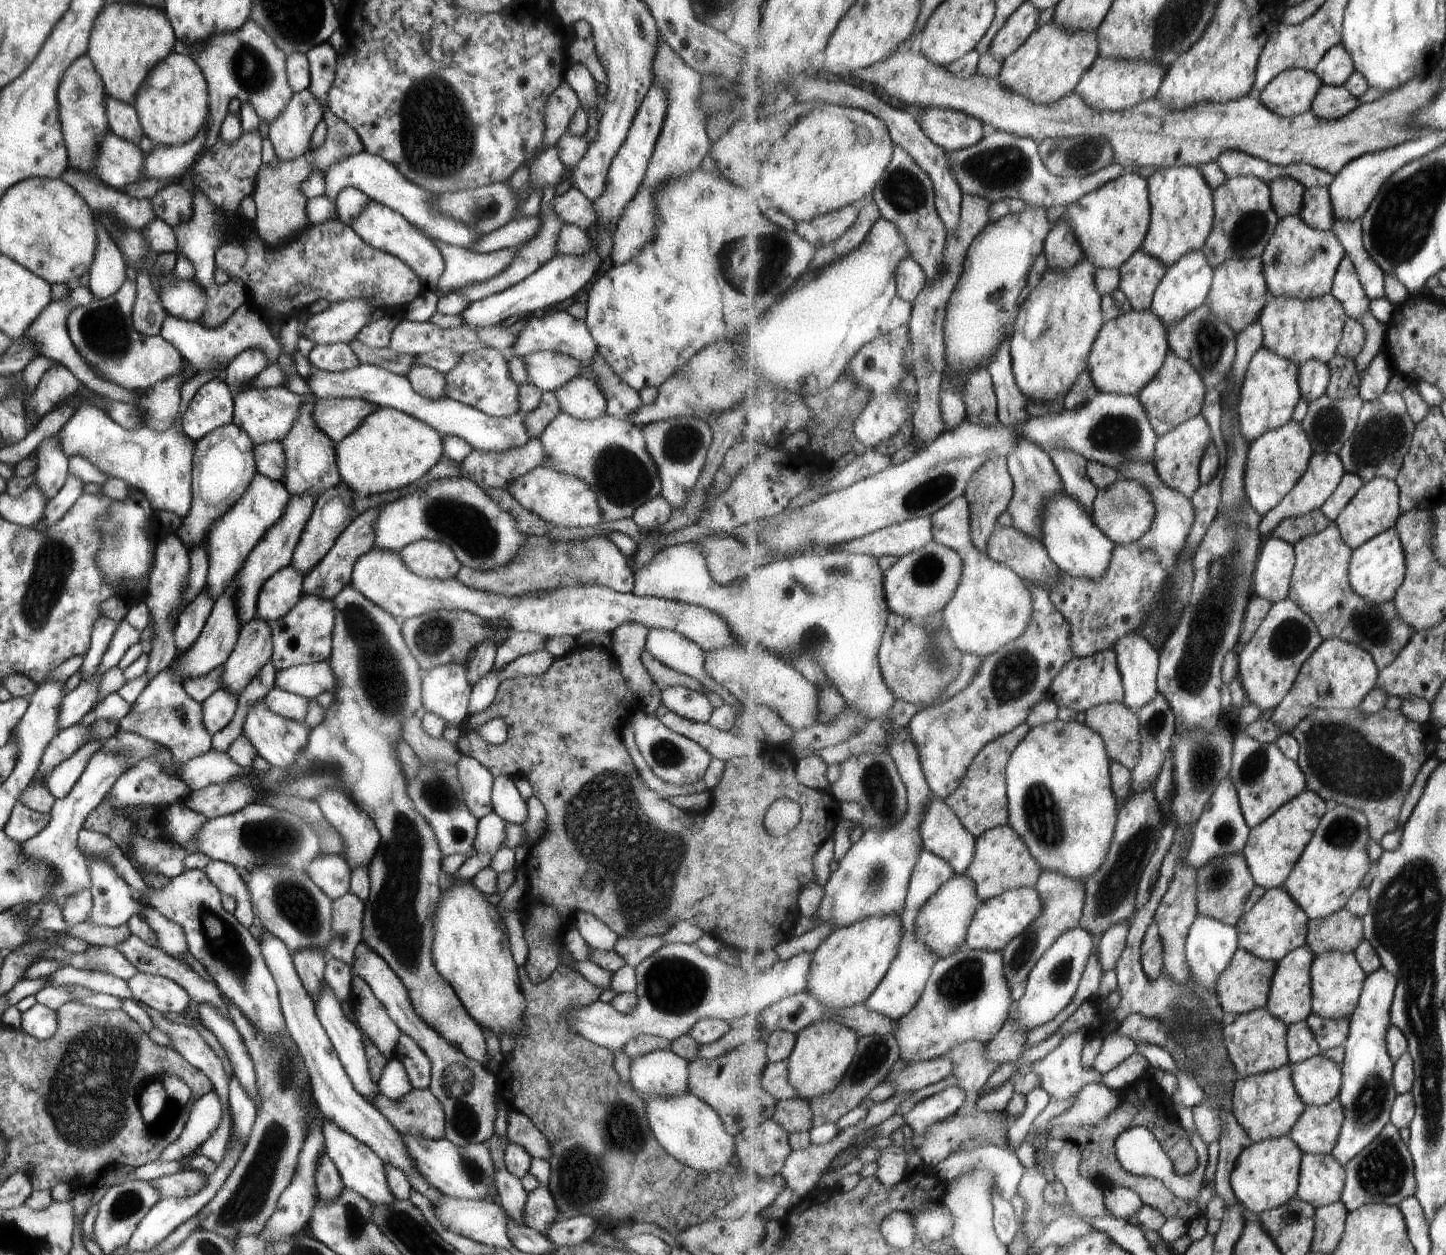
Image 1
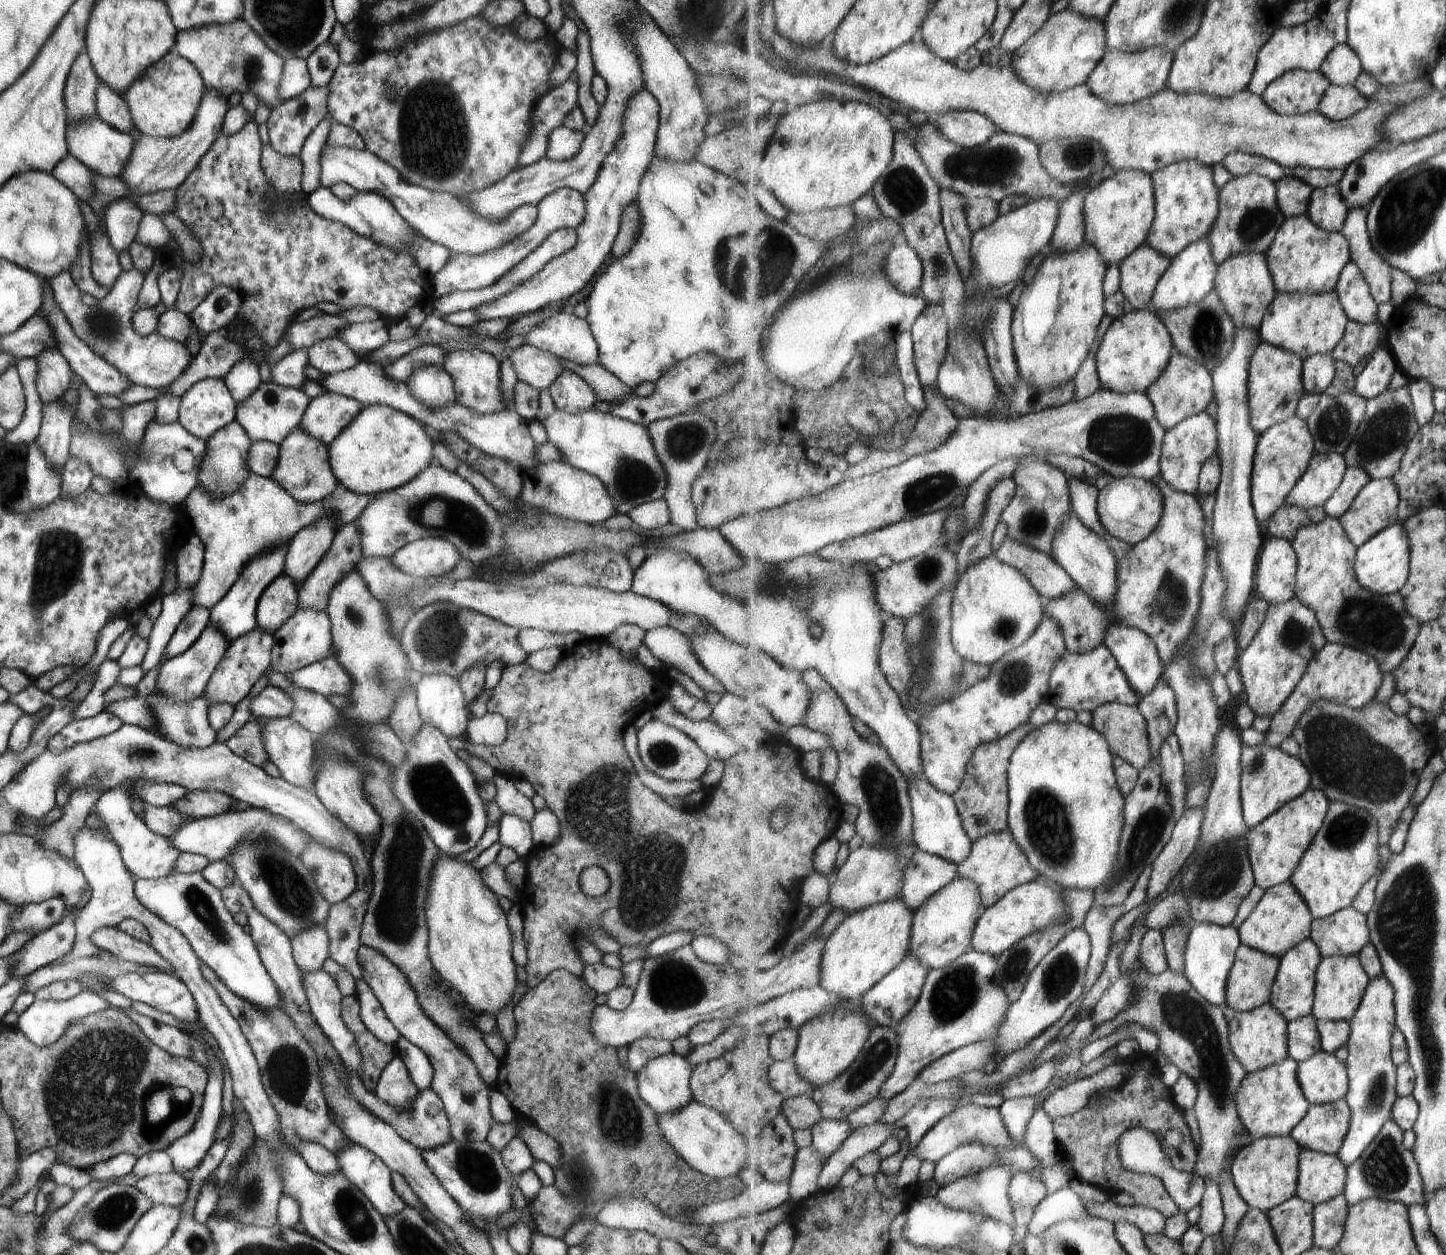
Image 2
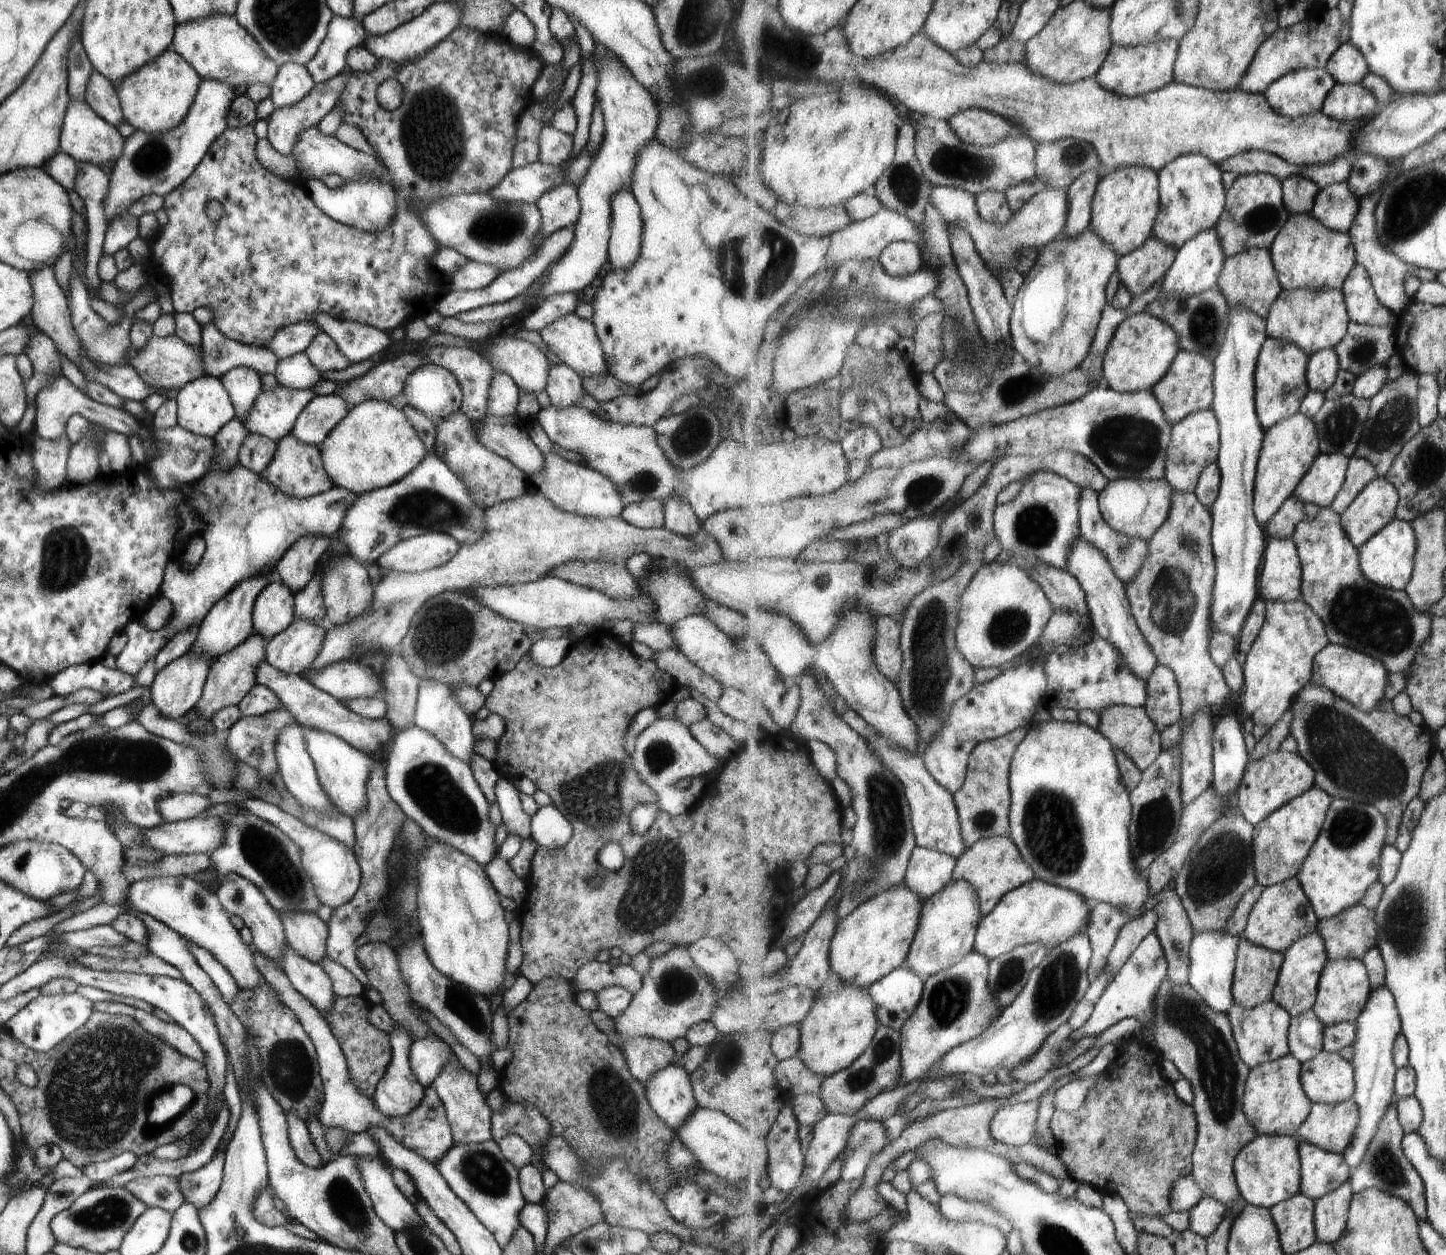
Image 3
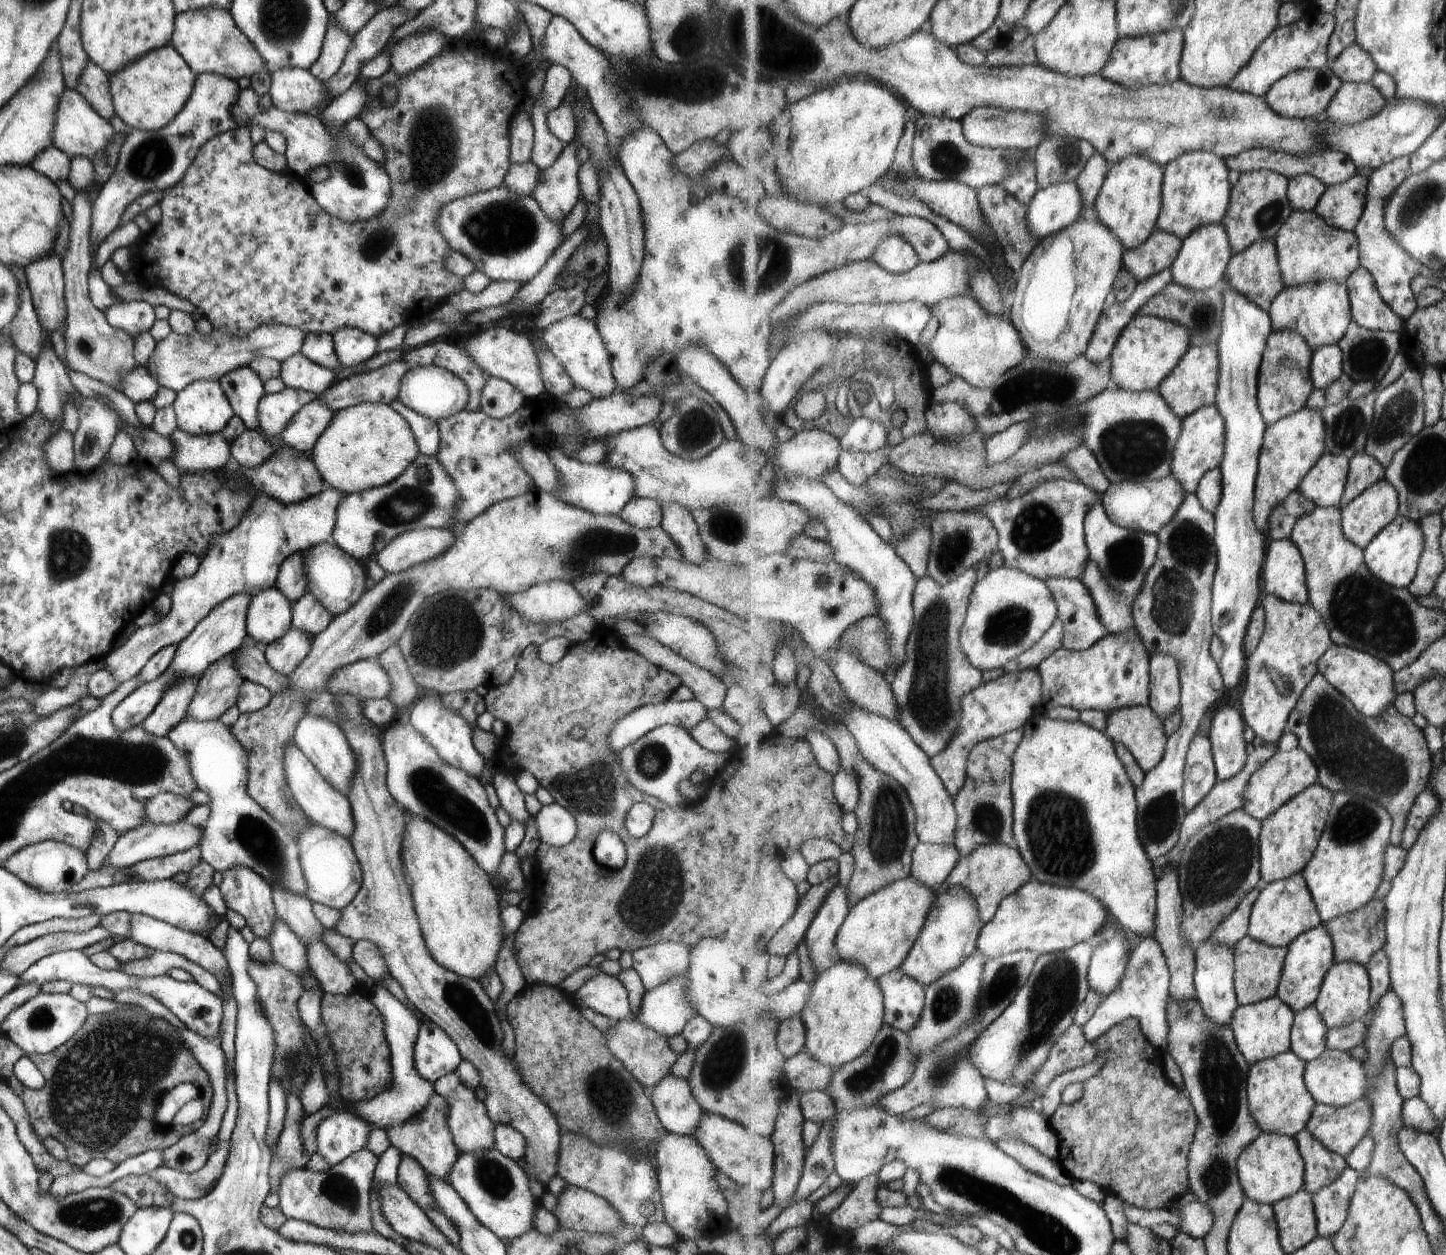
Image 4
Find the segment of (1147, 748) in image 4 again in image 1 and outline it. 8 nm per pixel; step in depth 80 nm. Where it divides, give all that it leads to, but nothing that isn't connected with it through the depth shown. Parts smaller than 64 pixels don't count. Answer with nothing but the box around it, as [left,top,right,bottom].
[1084,702,1142,770]

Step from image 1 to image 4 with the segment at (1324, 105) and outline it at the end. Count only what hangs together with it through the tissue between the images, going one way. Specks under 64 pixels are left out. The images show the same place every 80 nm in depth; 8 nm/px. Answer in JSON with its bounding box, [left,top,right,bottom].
[1325,83,1388,125]

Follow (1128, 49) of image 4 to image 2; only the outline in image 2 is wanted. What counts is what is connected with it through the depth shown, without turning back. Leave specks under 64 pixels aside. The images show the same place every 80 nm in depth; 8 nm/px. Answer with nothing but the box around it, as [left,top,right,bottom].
[1086,47,1174,105]

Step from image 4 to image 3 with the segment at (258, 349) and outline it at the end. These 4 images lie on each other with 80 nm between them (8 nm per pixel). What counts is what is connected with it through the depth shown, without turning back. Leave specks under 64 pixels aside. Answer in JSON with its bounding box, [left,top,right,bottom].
[123,321,320,392]

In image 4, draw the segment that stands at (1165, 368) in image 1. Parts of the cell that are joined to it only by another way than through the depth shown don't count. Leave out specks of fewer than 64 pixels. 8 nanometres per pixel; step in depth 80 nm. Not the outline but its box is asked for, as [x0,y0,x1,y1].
[1157,346,1219,419]

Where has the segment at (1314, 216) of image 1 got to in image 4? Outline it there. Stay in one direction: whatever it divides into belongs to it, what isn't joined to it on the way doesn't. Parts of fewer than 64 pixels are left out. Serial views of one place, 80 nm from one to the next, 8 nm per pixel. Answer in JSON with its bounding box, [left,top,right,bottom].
[1315,173,1368,232]

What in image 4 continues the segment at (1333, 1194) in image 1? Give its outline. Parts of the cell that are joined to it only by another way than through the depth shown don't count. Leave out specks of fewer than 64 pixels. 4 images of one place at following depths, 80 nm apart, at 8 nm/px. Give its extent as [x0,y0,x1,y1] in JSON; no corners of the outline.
[1295,1128,1348,1195]

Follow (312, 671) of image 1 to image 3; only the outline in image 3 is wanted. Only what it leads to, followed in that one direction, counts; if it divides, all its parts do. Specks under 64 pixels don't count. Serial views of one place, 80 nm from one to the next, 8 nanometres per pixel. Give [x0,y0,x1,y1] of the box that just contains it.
[304,660,383,701]

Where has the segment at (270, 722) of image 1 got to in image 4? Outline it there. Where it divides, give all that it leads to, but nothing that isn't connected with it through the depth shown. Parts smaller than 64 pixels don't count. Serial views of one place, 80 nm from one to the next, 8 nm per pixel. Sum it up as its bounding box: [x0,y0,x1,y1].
[283,741,353,838]

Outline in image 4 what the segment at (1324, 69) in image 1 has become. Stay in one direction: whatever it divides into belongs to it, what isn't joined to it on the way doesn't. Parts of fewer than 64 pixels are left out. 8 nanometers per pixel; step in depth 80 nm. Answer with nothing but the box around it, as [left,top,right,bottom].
[1329,43,1379,84]

